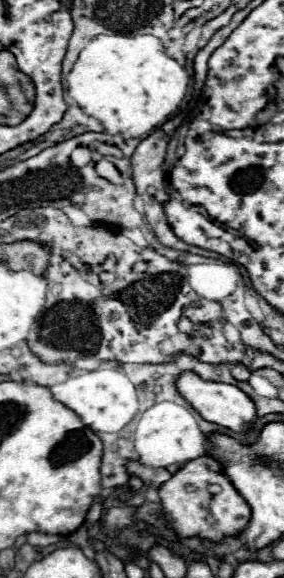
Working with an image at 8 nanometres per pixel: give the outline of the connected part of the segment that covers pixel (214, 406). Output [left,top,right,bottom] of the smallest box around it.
[177,371,257,431]

